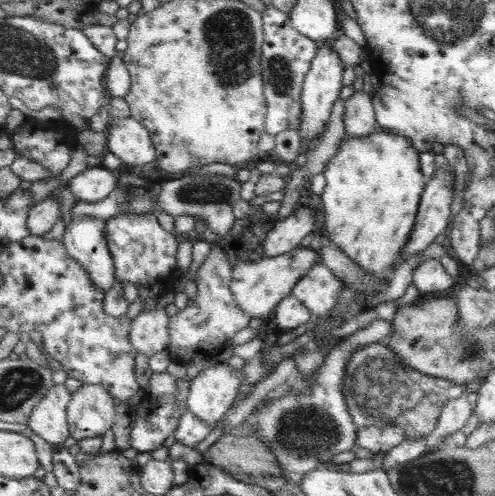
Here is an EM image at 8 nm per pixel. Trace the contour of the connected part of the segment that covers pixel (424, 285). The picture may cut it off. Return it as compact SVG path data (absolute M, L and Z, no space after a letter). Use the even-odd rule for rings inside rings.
M425 257L413 268L410 283L420 294L424 294L448 290L455 282L451 280L437 259Z

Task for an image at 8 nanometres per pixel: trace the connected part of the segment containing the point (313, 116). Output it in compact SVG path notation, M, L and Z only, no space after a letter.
M324 45L316 49L308 73L304 76L301 95L299 96L302 112L302 121L300 128L297 130L299 138L305 138L305 140L311 140L312 138L312 140L315 140L317 135L323 132L330 110L333 108L333 103L339 99L343 69L342 60L339 60L336 52L331 47Z

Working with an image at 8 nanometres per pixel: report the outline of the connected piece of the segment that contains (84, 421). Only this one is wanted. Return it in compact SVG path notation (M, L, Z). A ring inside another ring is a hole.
M87 384L73 393L68 406L71 437L77 442L102 437L112 430L118 414L117 399L100 384Z

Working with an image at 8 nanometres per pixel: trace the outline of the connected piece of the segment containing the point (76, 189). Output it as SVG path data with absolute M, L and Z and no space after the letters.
M99 165L89 167L79 176L70 178L69 188L81 201L99 202L110 196L118 188L118 180L111 170Z

